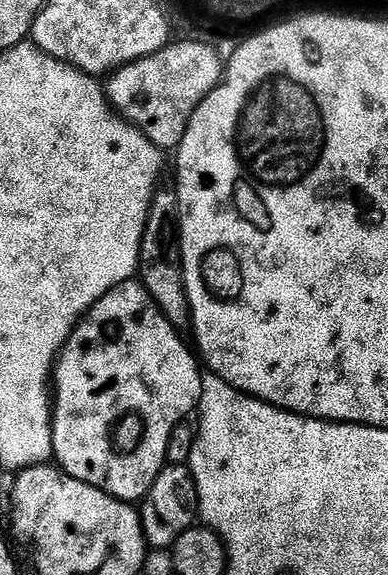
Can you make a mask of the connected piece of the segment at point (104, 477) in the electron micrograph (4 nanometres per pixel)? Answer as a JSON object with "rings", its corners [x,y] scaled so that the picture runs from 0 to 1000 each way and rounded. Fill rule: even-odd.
{"rings":[[[348,485],[307,494],[235,536],[198,563],[165,607],[144,621],[139,642],[139,715],[134,720],[134,790],[155,819],[201,831],[245,849],[260,849],[276,863],[322,873],[369,871],[397,831],[412,823],[402,814],[402,689],[381,692],[371,682],[284,682],[273,675],[278,647],[263,637],[263,577],[273,560],[294,560],[345,546],[376,525],[379,504]]]}

